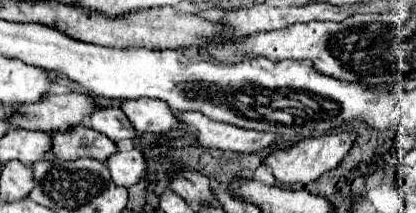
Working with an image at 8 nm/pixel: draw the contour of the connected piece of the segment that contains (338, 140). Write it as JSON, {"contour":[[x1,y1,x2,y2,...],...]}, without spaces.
{"contour":[[338,133,338,135,316,137,316,139,304,139,290,149,272,151,268,157,262,159,262,163,272,169,272,175,282,185,310,183,310,181,316,181,318,177,322,177,326,171,334,169,340,163,344,159,344,155,350,151,354,139,356,139,356,133]]}

